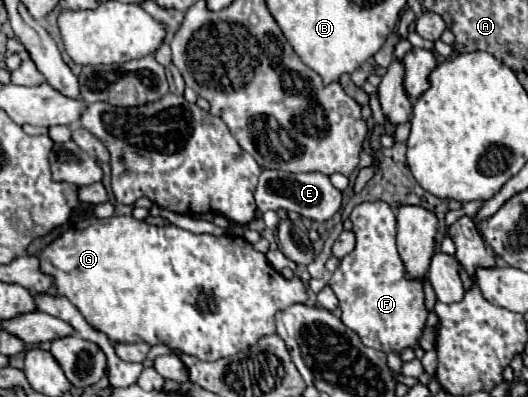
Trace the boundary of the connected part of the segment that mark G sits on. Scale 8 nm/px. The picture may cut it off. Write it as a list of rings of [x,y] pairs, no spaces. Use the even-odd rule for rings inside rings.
[[[89,217],[89,219],[81,219],[75,225],[71,225],[67,231],[63,231],[53,243],[49,243],[39,255],[39,267],[41,273],[53,277],[57,295],[67,297],[85,317],[85,321],[95,327],[97,331],[103,331],[107,337],[125,337],[125,343],[135,343],[135,341],[145,341],[149,345],[157,345],[157,343],[165,343],[171,349],[179,349],[187,355],[193,355],[197,359],[203,361],[215,361],[227,355],[235,355],[241,349],[247,349],[251,345],[257,343],[259,337],[263,335],[271,335],[275,333],[275,313],[293,305],[293,303],[305,303],[307,295],[305,295],[305,285],[301,279],[293,277],[293,279],[283,279],[281,273],[277,273],[265,259],[263,253],[255,251],[251,247],[251,243],[247,243],[243,237],[215,237],[215,235],[195,235],[191,231],[179,229],[177,225],[149,225],[147,221],[139,221],[135,217],[107,217],[107,219],[97,219],[97,217]]]

